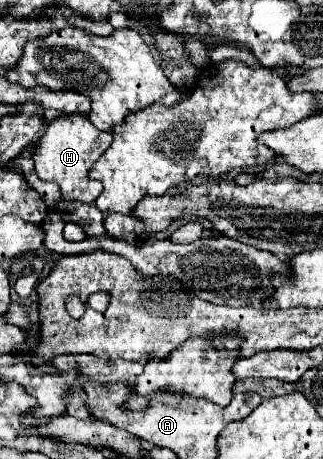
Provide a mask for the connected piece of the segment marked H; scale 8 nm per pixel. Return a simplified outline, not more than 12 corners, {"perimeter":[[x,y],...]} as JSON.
{"perimeter":[[83,115],[49,123],[35,151],[39,179],[65,199],[93,203],[87,179],[111,145]]}

